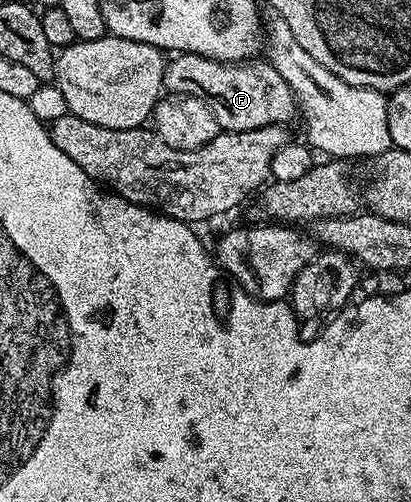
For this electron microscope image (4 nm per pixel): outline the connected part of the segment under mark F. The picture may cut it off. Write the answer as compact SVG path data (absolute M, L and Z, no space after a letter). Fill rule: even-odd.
M179 52L167 59L162 82L167 93L200 98L200 102L212 110L221 131L247 132L273 124L289 125L289 120L299 115L298 99L272 65L254 63L258 62L213 60L200 54Z

